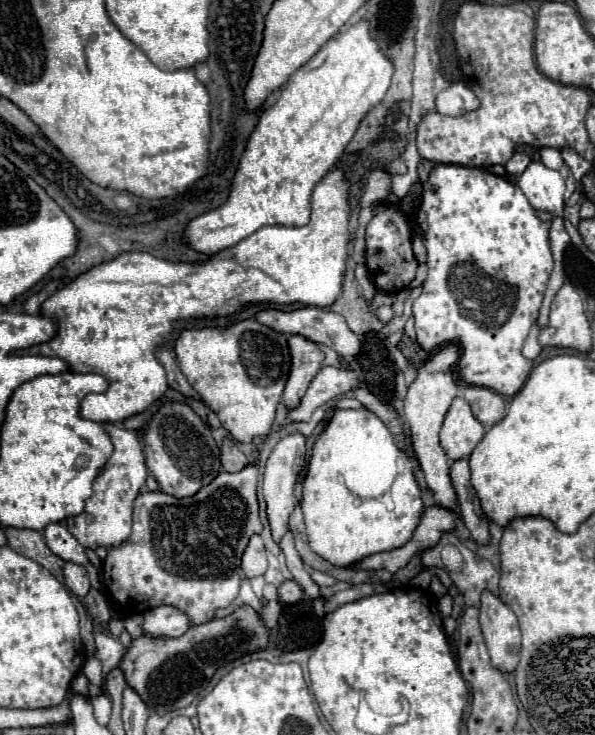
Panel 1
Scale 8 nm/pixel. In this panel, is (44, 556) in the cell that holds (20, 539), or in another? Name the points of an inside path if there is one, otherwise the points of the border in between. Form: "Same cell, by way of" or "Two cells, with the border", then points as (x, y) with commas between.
Same cell, by way of (38, 540)

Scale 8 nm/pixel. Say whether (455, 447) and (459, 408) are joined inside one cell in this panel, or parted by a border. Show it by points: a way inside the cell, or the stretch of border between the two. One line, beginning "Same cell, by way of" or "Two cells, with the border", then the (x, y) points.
Same cell, by way of (449, 441)

